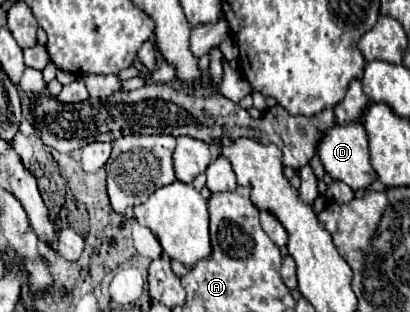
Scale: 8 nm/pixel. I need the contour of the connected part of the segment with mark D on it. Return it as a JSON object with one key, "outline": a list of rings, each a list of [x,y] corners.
{"outline":[[[335,123],[333,127],[329,127],[317,145],[317,155],[323,163],[323,169],[333,179],[345,181],[353,191],[367,189],[367,185],[373,179],[377,179],[377,173],[373,173],[373,167],[369,165],[369,145],[365,141],[365,127],[361,123],[347,123],[347,125]]]}

